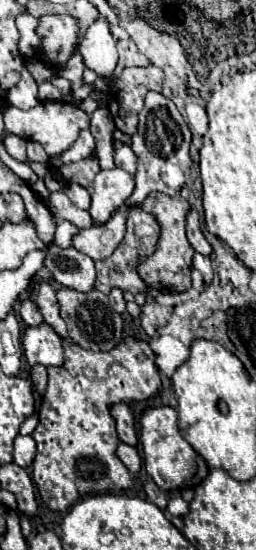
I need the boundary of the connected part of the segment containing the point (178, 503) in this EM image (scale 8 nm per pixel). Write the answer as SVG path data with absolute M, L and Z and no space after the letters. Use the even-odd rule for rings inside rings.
M176 496L176 498L172 498L172 500L168 502L168 512L170 512L172 516L186 516L186 514L188 514L188 504L184 502L184 498Z

